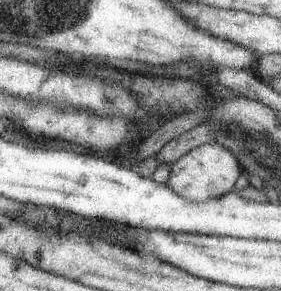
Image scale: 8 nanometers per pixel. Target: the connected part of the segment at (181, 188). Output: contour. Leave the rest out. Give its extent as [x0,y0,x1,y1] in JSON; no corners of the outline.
[166,141,244,202]

